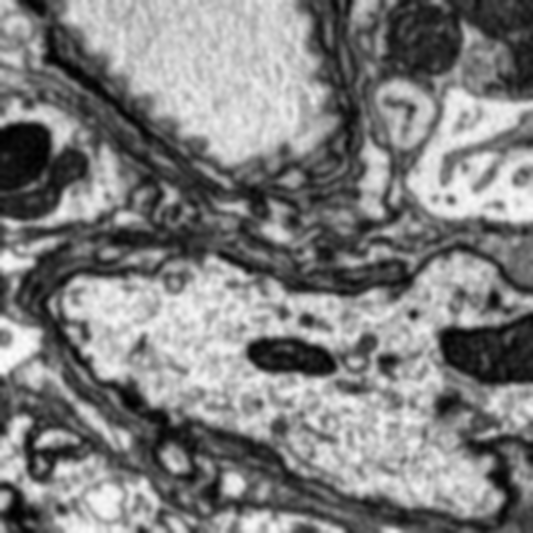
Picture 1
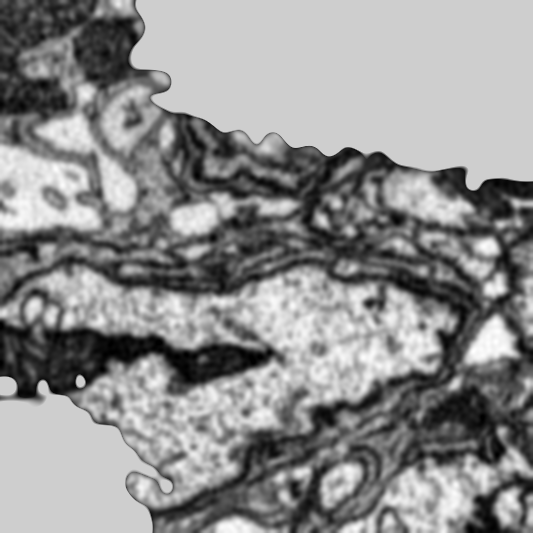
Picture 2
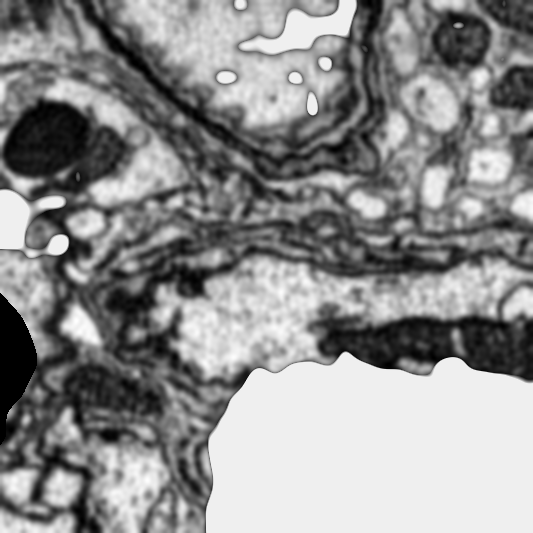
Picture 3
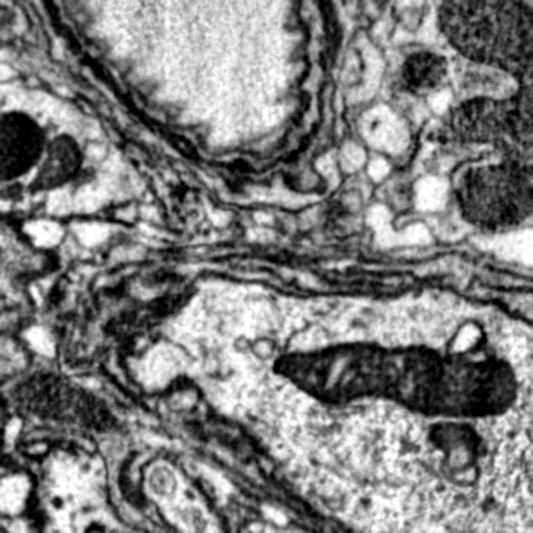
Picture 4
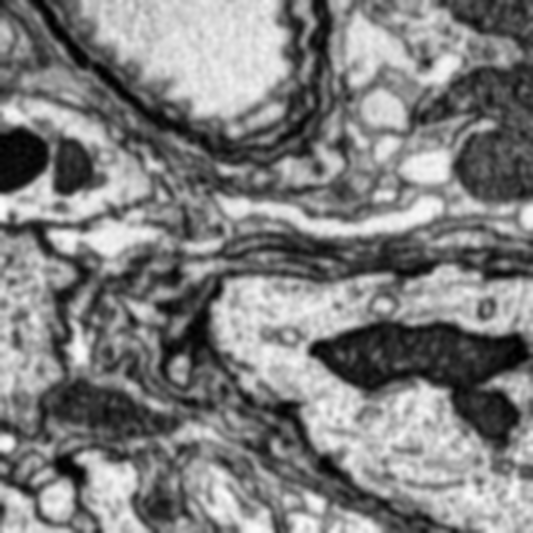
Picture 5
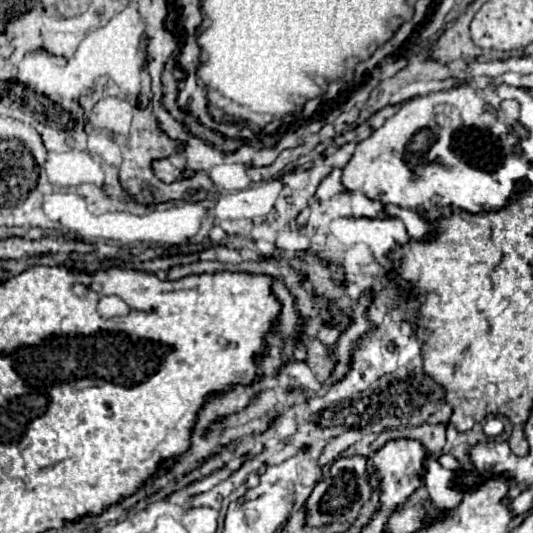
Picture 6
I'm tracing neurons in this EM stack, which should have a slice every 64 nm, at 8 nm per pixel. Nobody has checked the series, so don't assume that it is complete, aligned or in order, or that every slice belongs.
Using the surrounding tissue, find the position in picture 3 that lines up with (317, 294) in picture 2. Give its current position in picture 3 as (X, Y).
(244, 279)

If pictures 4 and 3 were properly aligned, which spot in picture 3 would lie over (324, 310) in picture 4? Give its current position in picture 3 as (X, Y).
(375, 284)

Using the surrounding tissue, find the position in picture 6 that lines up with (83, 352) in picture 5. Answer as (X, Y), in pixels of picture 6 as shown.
(414, 344)

